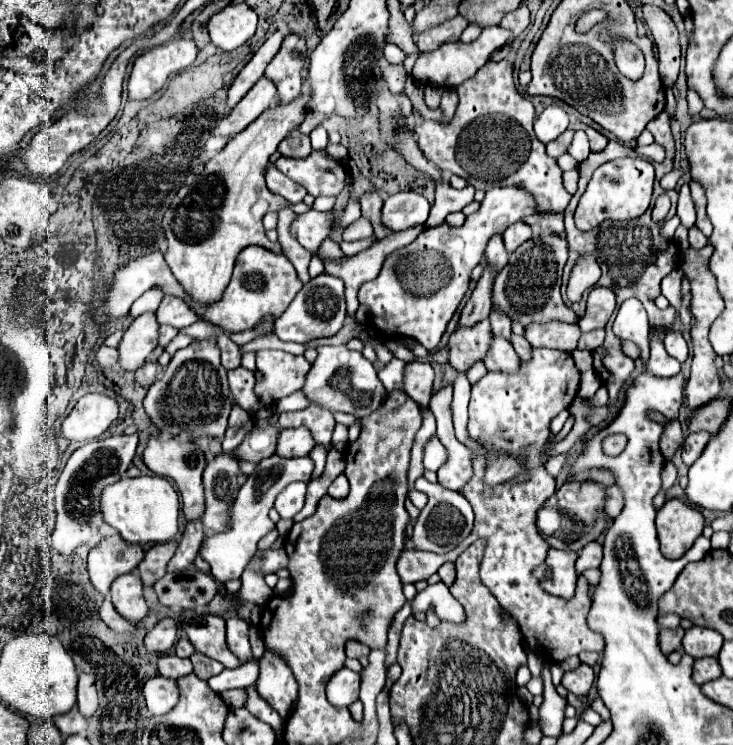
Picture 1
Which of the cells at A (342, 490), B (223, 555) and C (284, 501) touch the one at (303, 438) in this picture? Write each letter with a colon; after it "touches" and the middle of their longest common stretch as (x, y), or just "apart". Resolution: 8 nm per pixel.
A: apart
B: touches (290, 457)
C: apart

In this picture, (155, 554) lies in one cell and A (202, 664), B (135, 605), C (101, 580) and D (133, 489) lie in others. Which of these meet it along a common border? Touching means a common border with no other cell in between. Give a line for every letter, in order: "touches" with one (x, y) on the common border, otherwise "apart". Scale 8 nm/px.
A: apart
B: touches (140, 580)
C: touches (140, 561)
D: touches (164, 542)

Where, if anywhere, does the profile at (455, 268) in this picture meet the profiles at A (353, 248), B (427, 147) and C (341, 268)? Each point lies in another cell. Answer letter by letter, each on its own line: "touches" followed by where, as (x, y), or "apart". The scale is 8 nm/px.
A: apart
B: touches (519, 187)
C: touches (389, 255)

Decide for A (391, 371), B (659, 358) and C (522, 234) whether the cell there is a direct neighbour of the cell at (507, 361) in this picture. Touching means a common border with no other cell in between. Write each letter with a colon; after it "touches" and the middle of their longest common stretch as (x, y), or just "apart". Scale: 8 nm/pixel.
A: apart
B: apart
C: apart

